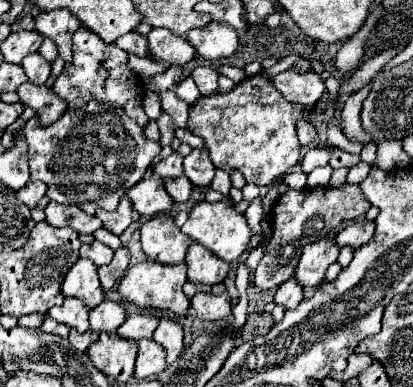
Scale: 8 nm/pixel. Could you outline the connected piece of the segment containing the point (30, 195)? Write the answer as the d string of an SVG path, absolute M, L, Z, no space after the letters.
M28 182L24 188L20 188L16 192L18 200L24 202L28 208L34 208L44 194L46 194L46 184L42 184L42 182Z

